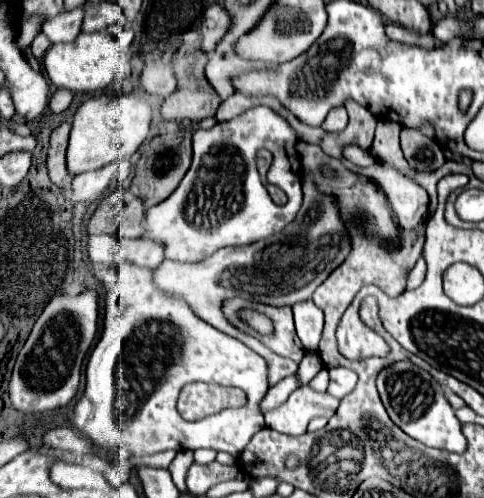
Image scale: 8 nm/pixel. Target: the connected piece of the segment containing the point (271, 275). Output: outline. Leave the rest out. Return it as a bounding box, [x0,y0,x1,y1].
[155,172,351,384]

